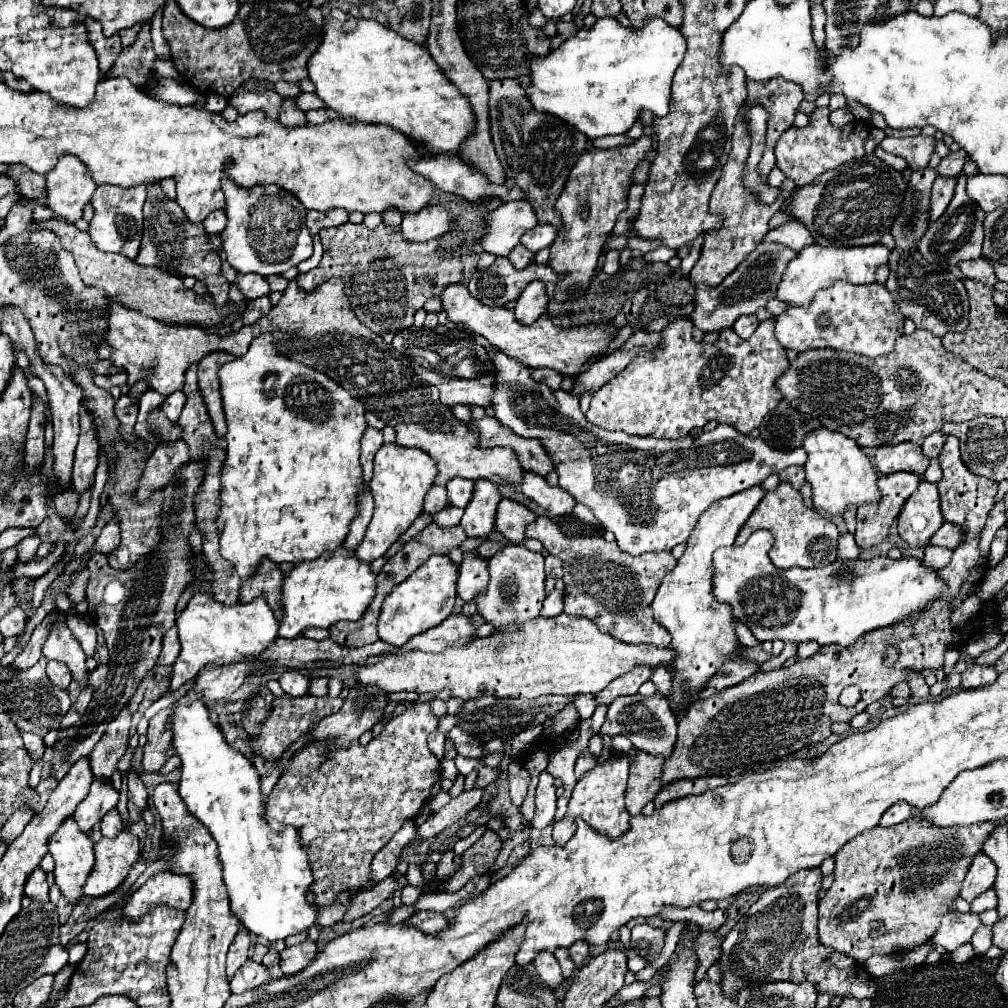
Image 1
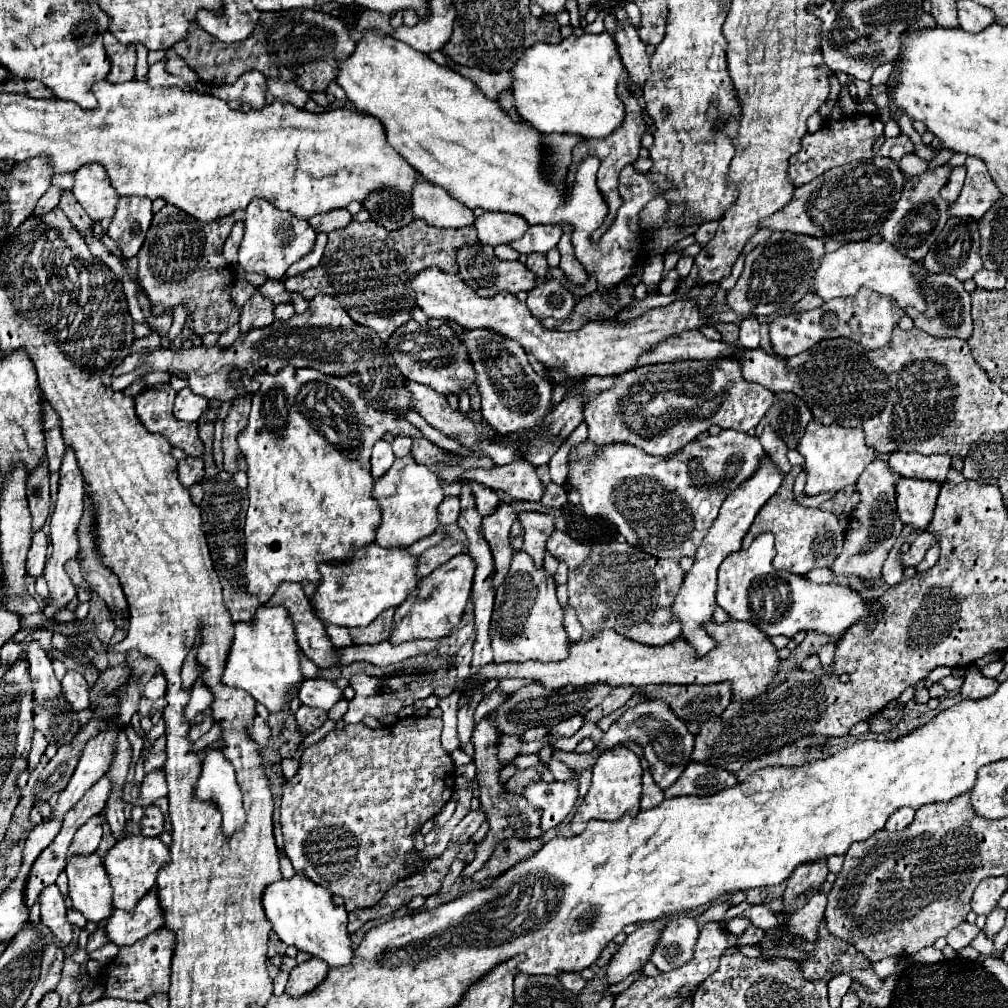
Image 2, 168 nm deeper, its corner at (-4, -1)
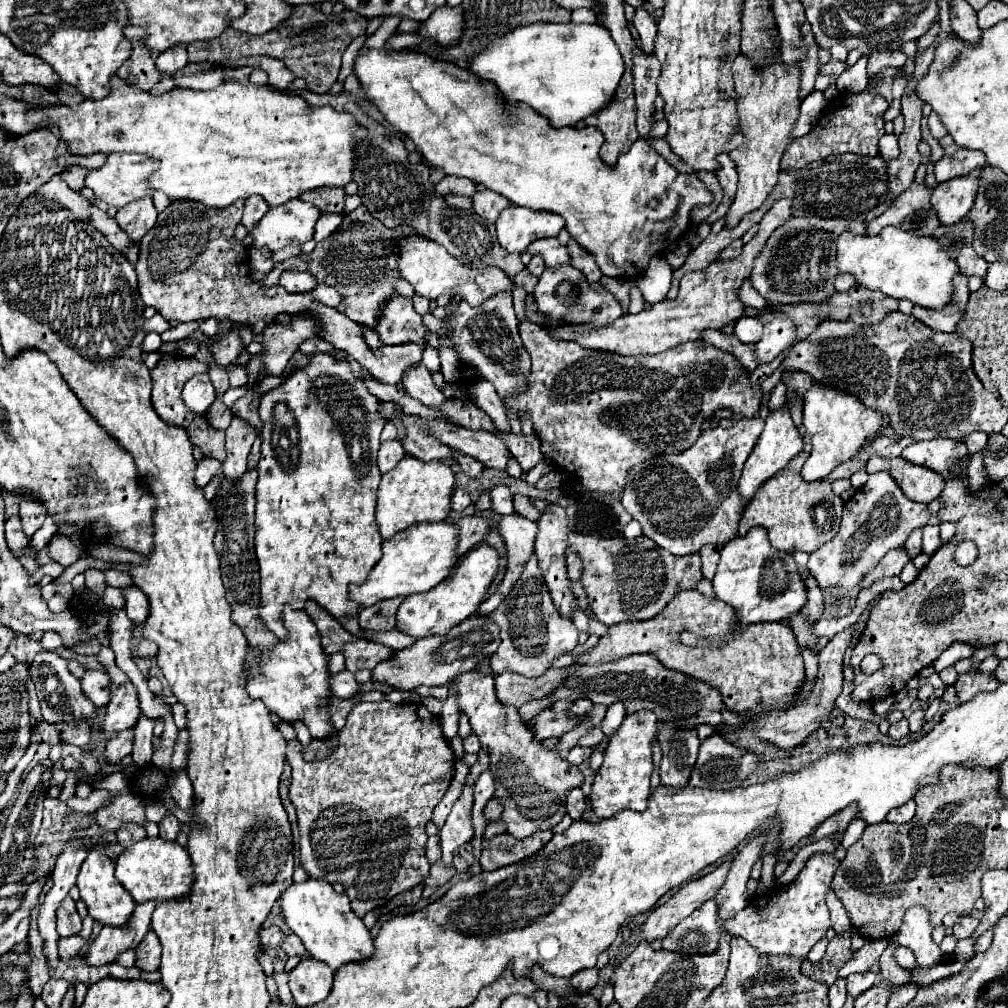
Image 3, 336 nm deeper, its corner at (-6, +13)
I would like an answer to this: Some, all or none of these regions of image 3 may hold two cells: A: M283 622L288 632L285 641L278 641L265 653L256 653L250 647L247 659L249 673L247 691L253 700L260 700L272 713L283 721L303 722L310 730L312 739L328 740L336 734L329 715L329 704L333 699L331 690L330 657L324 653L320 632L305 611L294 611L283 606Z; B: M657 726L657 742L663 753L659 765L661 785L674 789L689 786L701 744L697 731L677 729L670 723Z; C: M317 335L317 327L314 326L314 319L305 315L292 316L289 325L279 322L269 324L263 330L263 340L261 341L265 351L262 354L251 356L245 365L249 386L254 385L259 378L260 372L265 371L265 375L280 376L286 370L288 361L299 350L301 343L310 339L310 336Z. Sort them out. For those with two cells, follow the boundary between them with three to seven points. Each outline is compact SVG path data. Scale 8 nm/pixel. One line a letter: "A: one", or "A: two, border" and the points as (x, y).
A: one
B: one
C: one

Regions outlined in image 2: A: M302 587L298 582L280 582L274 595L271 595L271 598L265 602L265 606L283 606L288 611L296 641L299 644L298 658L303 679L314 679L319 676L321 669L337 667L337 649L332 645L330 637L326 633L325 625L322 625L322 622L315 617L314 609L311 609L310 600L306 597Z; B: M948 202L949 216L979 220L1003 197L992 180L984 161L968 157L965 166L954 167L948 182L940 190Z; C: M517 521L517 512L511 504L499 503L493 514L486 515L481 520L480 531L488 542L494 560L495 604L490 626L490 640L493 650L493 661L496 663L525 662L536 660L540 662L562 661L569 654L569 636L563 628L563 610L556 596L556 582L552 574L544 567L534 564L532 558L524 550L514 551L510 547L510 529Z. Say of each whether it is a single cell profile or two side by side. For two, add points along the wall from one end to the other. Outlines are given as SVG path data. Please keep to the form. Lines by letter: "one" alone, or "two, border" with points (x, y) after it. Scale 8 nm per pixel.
A: two, border (299, 649), (310, 658), (321, 668)
B: two, border (965, 166), (966, 175), (960, 192), (956, 200), (949, 205)
C: two, border (515, 551), (511, 555), (506, 575), (495, 587)

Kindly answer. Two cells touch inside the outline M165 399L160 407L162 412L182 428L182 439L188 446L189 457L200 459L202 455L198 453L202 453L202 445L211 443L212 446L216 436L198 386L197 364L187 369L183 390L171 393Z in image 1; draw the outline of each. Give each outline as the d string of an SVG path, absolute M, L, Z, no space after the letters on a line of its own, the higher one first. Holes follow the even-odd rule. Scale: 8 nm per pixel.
M197 364L187 369L183 391L187 401L177 423L182 428L182 439L188 446L189 457L200 459L202 455L198 453L202 453L202 445L211 443L212 446L216 436L198 386Z
M183 390L176 391L168 395L165 399L160 407L162 408L162 412L165 413L165 417L168 417L170 421L178 422L178 418L180 418L187 401L186 394L184 394Z

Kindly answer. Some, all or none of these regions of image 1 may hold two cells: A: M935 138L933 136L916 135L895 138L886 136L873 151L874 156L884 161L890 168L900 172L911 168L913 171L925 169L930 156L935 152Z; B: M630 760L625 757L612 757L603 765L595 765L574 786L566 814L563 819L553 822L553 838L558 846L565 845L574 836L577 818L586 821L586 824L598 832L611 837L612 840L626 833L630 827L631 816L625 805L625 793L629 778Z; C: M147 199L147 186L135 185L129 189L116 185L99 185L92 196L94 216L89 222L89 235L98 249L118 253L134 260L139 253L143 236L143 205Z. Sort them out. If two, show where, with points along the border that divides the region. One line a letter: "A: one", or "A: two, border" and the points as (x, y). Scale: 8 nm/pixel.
A: two, border (878, 146), (887, 152), (900, 156), (909, 167)
B: one
C: one

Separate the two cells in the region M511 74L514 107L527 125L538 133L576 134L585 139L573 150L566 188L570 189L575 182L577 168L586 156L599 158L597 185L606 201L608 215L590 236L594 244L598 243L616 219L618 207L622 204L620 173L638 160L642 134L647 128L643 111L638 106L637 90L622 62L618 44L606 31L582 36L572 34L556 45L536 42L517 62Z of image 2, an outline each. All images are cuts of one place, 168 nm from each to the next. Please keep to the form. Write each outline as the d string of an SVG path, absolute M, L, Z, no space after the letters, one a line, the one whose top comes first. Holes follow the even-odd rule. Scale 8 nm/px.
M606 31L599 34L585 33L582 36L572 34L556 45L536 42L526 51L521 61L517 62L511 74L511 91L517 114L532 129L544 134L576 134L584 139L609 138L610 134L624 124L625 119L625 107L619 95L619 87L625 86L633 94L637 92L631 83L630 73L622 62L618 44Z
M620 86L619 95L625 107L624 124L622 124L618 130L615 130L613 134L610 134L609 138L585 139L585 142L581 142L581 145L577 145L573 150L573 160L566 178L566 188L570 189L575 182L576 171L580 162L582 162L586 156L599 158L597 185L602 193L604 201L606 201L608 215L606 215L606 219L604 219L601 227L595 230L590 236L590 240L594 244L600 241L602 234L606 232L606 229L610 227L610 224L616 219L618 207L622 204L622 198L619 191L620 173L623 172L623 169L626 168L626 166L633 165L636 160L638 160L640 148L642 148L642 134L646 132L647 128L647 124L642 117L643 111L640 106L638 106L636 94L630 93L625 86Z

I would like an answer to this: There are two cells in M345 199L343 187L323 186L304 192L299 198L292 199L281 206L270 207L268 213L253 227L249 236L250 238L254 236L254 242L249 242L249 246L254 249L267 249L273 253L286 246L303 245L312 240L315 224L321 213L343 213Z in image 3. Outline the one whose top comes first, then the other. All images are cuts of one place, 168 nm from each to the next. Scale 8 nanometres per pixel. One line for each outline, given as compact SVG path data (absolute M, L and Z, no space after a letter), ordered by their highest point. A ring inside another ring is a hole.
M323 186L304 192L299 200L315 204L321 213L343 213L346 194L343 187Z
M299 198L270 207L268 213L253 227L249 236L254 236L254 242L249 242L249 246L273 253L286 246L303 245L312 240L320 216L321 212L315 204L302 202Z

